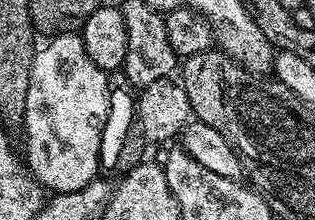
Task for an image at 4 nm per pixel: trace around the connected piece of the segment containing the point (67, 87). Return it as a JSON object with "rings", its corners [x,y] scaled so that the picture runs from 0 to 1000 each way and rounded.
{"rings":[[[200,145],[194,155],[162,159],[149,182],[159,186],[152,186],[137,218],[130,205],[130,214],[111,232],[108,277],[102,282],[102,355],[89,355],[89,445],[83,450],[83,541],[76,550],[76,605],[83,600],[83,709],[76,691],[76,727],[108,814],[133,841],[137,859],[156,864],[171,882],[190,873],[238,873],[267,845],[279,845],[279,827],[302,818],[317,782],[321,600],[330,591],[333,541],[343,536],[346,500],[349,418],[343,345],[330,314],[305,300],[305,282],[292,282],[292,264],[279,264],[257,159],[229,145]]]}

